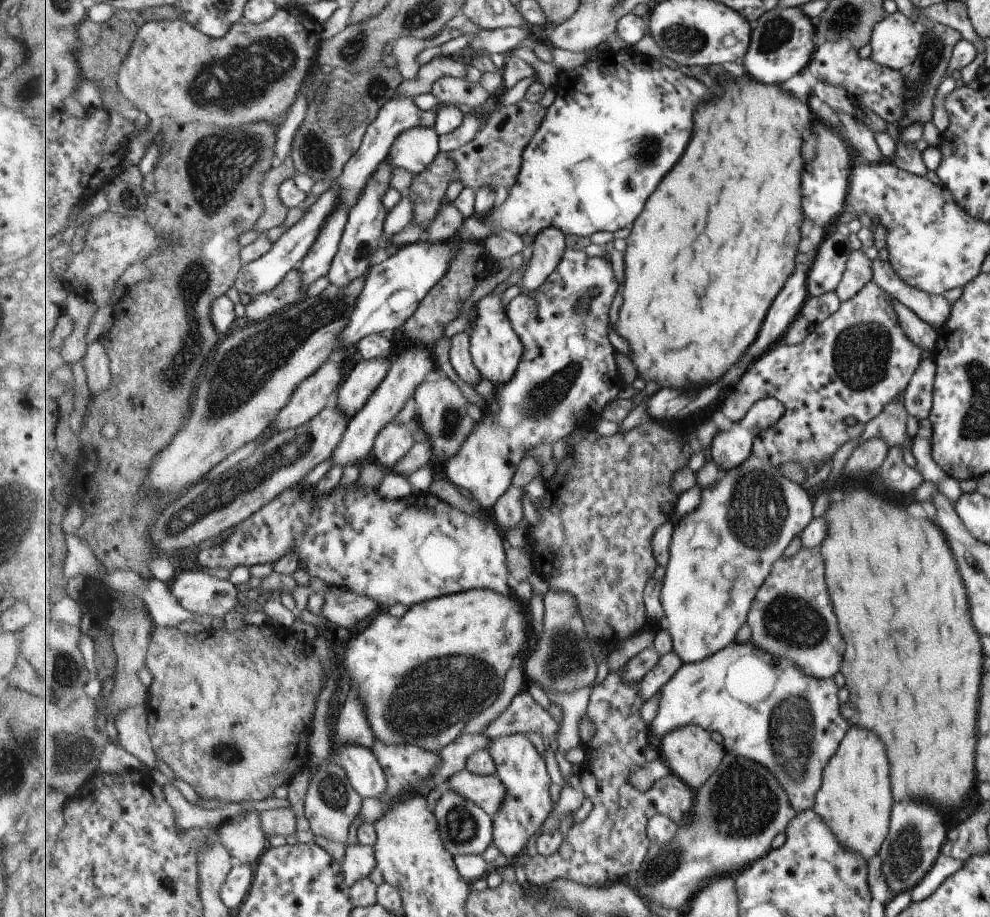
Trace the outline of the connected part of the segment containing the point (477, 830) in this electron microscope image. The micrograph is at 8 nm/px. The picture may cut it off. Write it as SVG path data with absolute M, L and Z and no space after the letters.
M443 788L441 797L434 806L434 811L439 819L447 850L450 850L454 855L481 855L494 844L494 817L483 810L483 807L467 800L458 792Z

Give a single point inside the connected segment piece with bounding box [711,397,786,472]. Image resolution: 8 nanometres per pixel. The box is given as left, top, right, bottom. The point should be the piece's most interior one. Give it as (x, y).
(730, 448)

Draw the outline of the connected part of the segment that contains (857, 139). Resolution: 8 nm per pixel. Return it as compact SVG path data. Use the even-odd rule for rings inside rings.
M834 111L843 124L846 132L847 144L854 146L855 154L861 157L867 164L875 164L886 161L873 137L873 132L868 129L863 123L856 120L854 116L850 117L845 114L839 114Z

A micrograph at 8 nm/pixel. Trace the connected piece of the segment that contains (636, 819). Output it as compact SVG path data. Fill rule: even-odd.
M619 668L618 671L609 672L606 679L593 689L587 717L594 725L594 731L591 739L584 745L585 760L581 763L581 772L578 775L579 788L583 790L585 798L590 800L593 807L581 823L570 828L561 848L555 854L543 856L538 853L527 860L525 874L531 884L546 885L553 879L561 877L576 880L581 884L606 887L625 880L628 875L637 873L646 861L647 853L650 852L651 842L648 834L650 820L656 814L662 814L671 817L681 826L694 810L696 791L675 773L657 780L653 788L647 792L637 790L631 784L631 774L663 757L661 748L660 750L653 748L649 740L649 733L653 733L650 724L645 724L641 718L641 708L646 700L640 695L640 684L641 681L626 683L623 668Z

